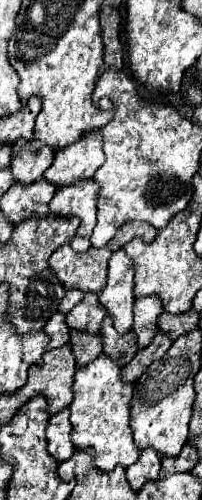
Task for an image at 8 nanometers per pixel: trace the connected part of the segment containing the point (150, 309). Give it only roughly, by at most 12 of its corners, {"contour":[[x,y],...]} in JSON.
{"contour":[[158,296],[136,298],[134,332],[148,346],[164,312]]}

